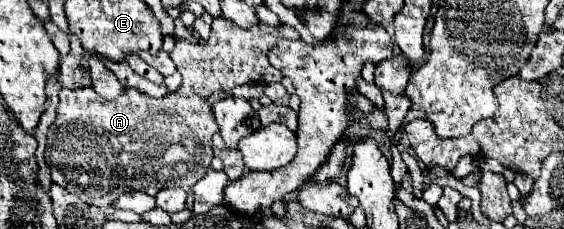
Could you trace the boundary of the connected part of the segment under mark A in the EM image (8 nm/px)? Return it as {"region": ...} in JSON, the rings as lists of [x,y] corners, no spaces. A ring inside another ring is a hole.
{"region":[[[217,17],[213,19],[205,47],[177,39],[171,59],[183,83],[165,99],[149,99],[149,115],[145,115],[145,93],[133,87],[125,87],[115,101],[105,101],[91,87],[61,89],[57,119],[49,127],[45,149],[53,183],[63,185],[83,203],[97,207],[111,205],[131,189],[149,195],[167,187],[191,189],[209,169],[213,159],[211,137],[219,131],[207,97],[227,87],[275,81],[275,67],[267,61],[267,51],[279,37],[299,39],[299,33],[291,25],[255,25],[241,29]]]}

